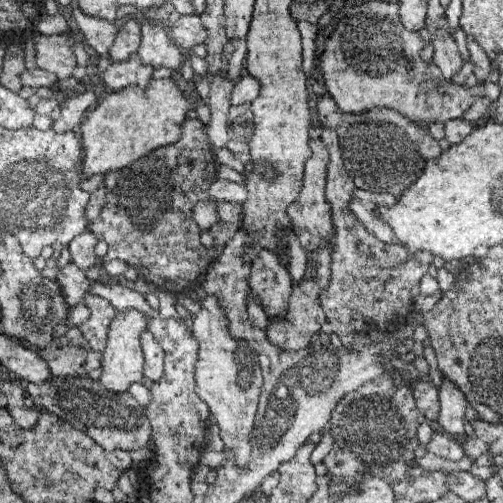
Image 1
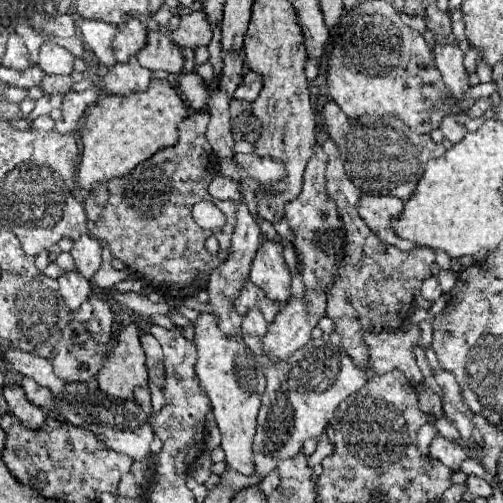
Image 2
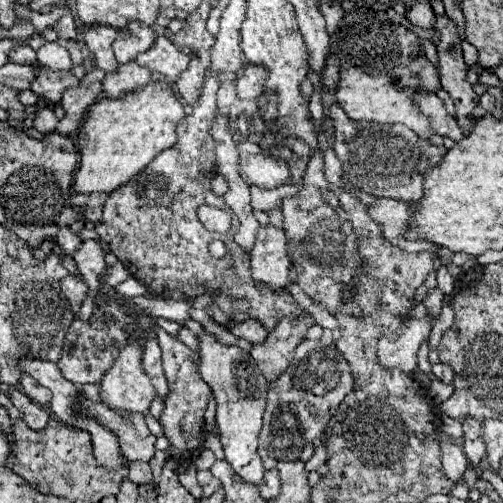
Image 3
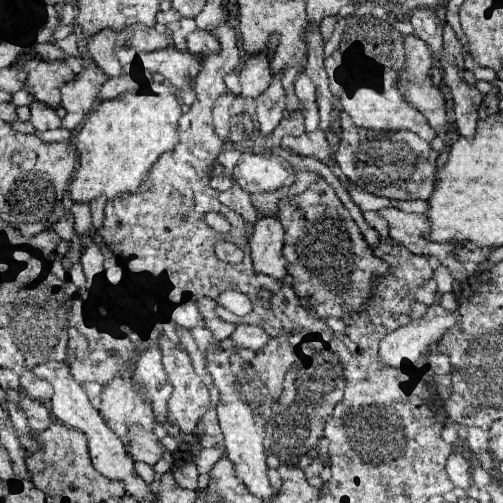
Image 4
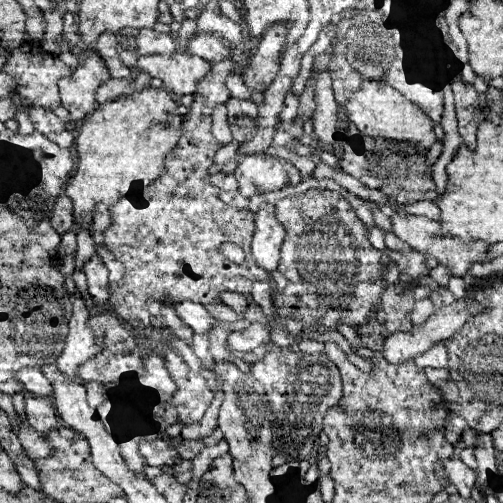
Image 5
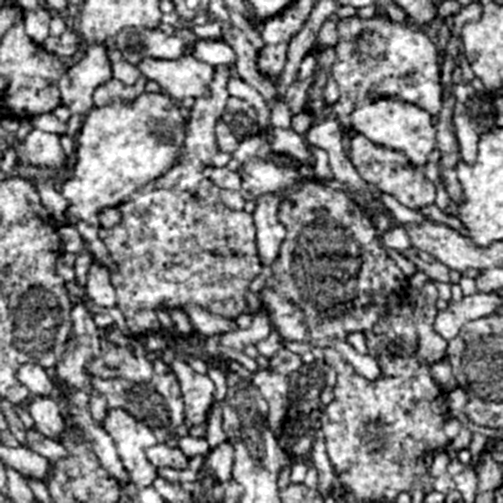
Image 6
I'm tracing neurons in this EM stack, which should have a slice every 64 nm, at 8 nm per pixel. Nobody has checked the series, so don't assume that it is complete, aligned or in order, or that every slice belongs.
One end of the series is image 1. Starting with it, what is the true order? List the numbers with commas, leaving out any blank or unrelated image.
1, 2, 3, 4, 5, 6

